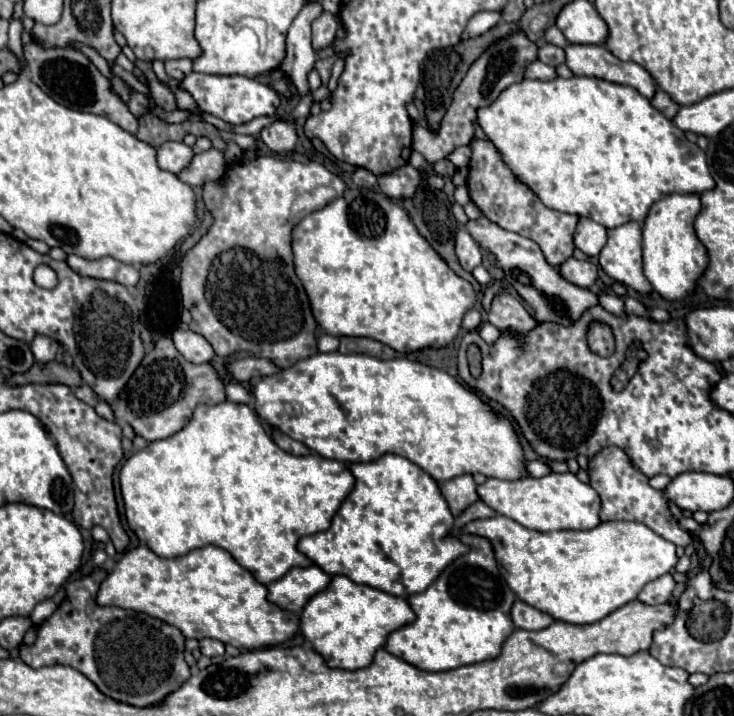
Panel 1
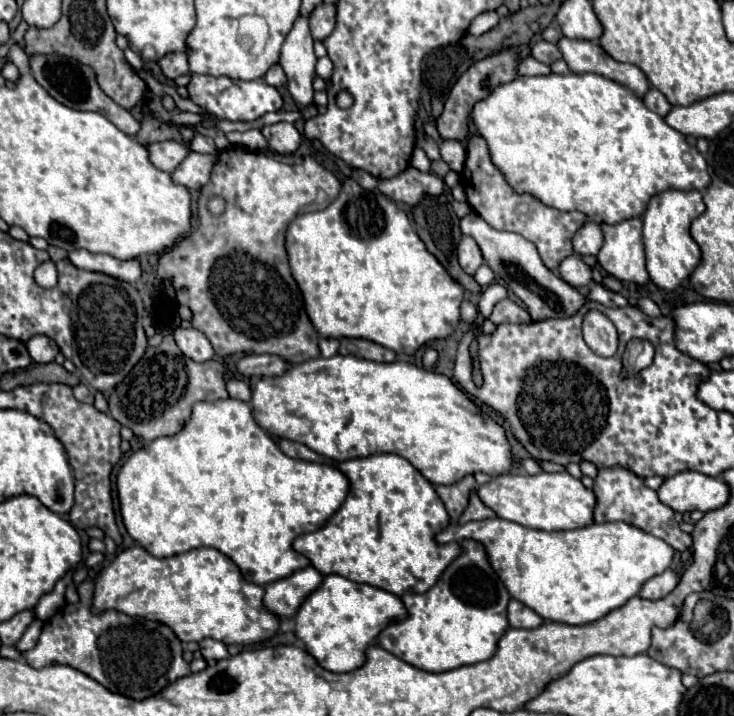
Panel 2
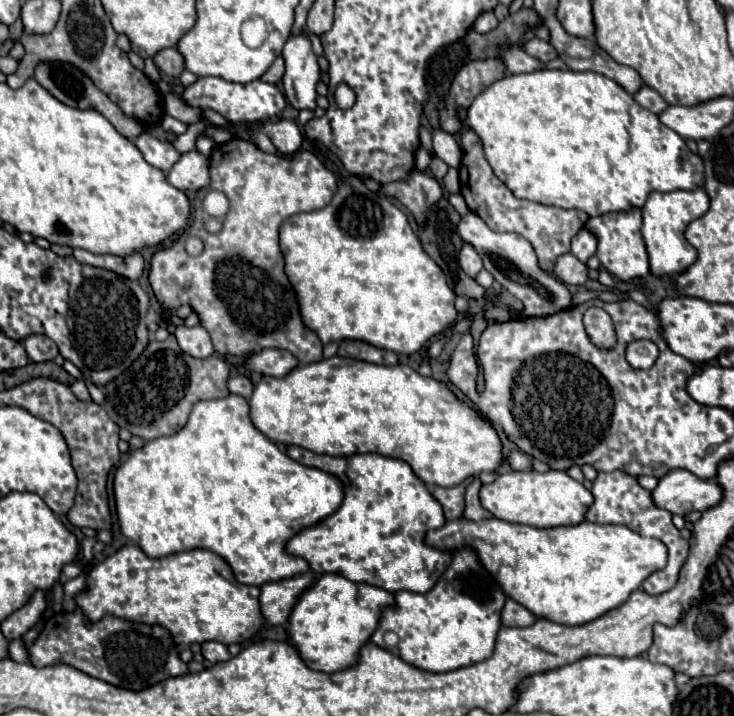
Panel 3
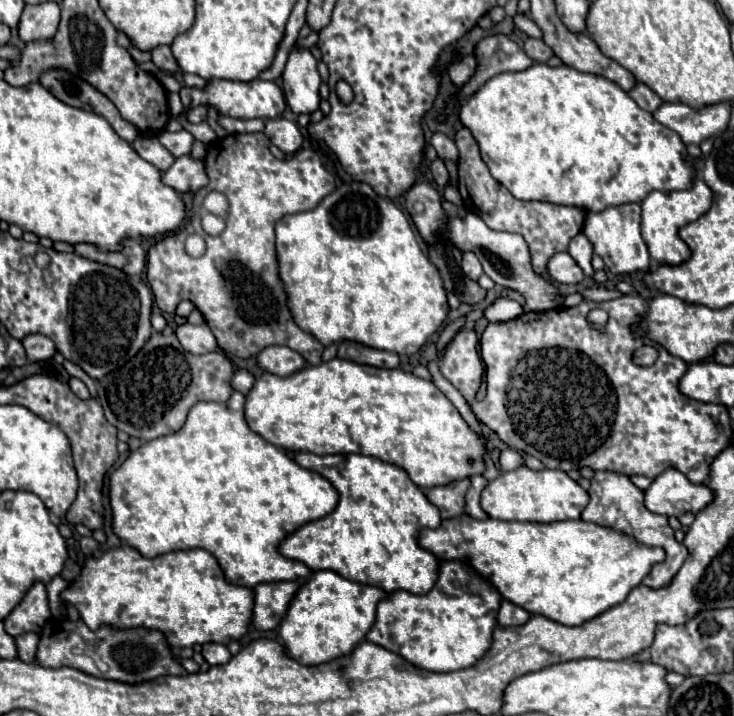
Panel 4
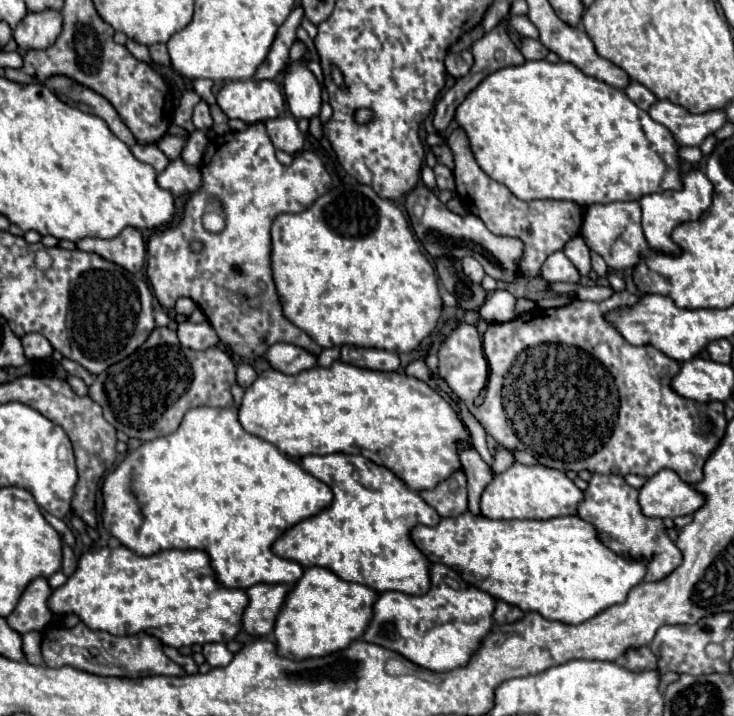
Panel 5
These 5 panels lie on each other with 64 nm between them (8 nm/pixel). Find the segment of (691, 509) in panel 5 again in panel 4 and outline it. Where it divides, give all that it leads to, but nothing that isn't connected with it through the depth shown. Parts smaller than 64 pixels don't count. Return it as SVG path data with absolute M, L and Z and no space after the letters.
M668 468L646 490L646 508L656 514L682 516L686 512L700 512L714 500L714 492L706 484L692 484L676 468Z

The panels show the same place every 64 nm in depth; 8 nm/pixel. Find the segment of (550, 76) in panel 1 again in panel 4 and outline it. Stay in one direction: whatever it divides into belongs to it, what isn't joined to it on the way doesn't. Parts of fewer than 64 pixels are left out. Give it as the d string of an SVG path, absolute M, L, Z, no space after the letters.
M488 36L476 46L478 70L476 76L458 92L458 98L464 100L472 92L476 92L486 80L502 72L522 72L534 64L532 58L524 54L524 50L514 44L508 36Z

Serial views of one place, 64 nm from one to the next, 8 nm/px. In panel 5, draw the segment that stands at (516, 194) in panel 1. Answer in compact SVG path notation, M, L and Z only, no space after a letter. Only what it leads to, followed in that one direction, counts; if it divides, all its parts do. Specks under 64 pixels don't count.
M456 128L448 138L450 150L454 154L454 178L456 178L456 192L466 206L468 212L478 216L490 232L500 236L516 236L524 242L524 260L520 262L520 272L526 278L540 276L540 268L544 260L558 250L564 250L564 244L580 234L580 224L584 220L582 208L574 202L560 202L560 200L532 200L524 202L518 200L504 184L492 180L476 162L468 136L462 128Z

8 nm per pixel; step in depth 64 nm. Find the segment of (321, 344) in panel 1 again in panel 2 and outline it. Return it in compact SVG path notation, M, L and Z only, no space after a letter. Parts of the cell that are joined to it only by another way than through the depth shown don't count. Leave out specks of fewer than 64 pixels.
M319 338L320 353L323 357L329 358L336 354L339 349L339 340L333 338Z

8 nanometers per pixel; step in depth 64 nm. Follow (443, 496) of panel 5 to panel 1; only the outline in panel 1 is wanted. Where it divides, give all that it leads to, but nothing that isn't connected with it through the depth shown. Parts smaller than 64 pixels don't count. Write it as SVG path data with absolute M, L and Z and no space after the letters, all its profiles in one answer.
M470 474L456 476L456 478L448 480L448 482L444 482L440 488L442 488L444 498L448 500L452 516L460 516L470 504L474 504L478 500L476 482L472 480Z

